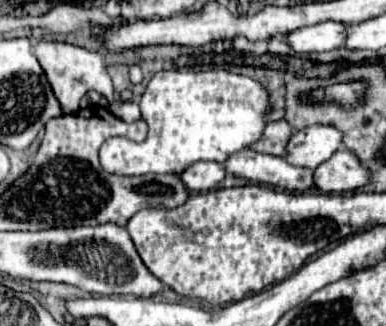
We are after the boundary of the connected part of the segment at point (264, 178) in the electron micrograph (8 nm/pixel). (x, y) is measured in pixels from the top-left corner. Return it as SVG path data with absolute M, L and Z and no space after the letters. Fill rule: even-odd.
M242 150L240 154L234 154L232 158L228 158L228 162L224 162L222 166L232 176L240 176L252 182L274 184L288 190L302 192L314 186L314 170L298 168L288 164L284 158L258 154L254 150Z

